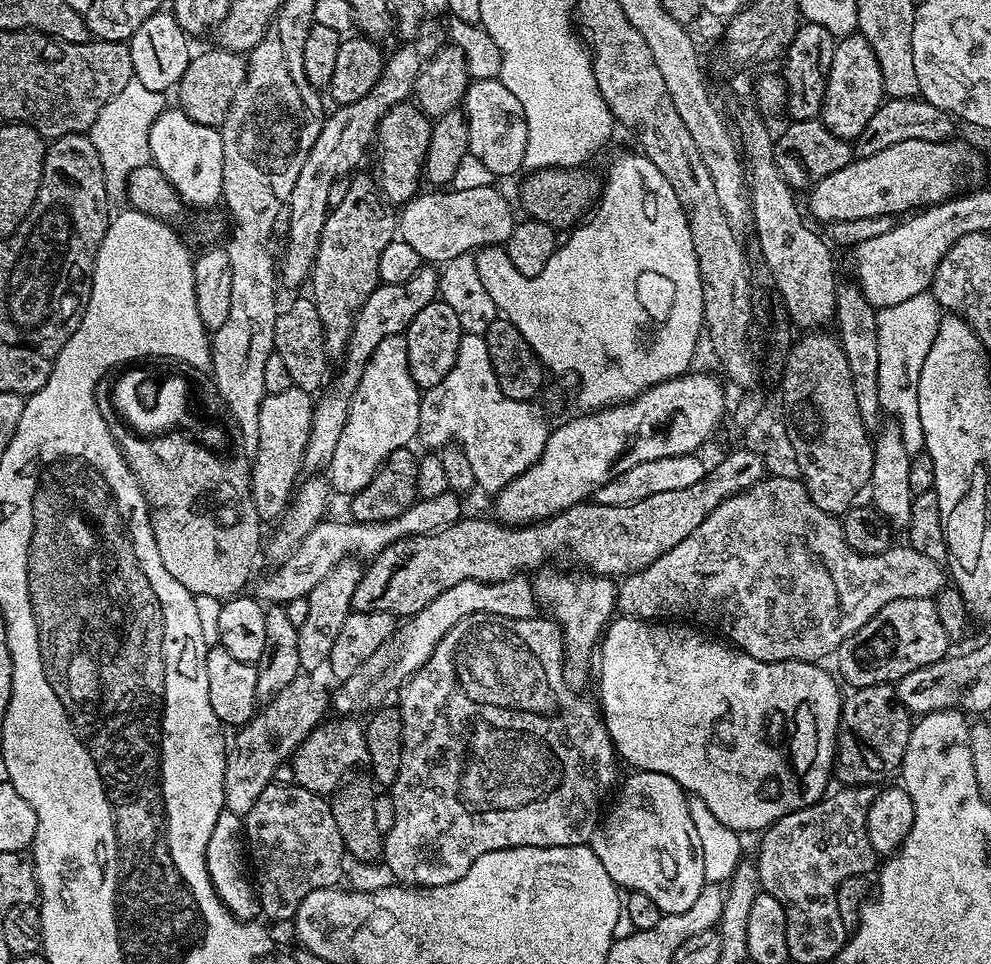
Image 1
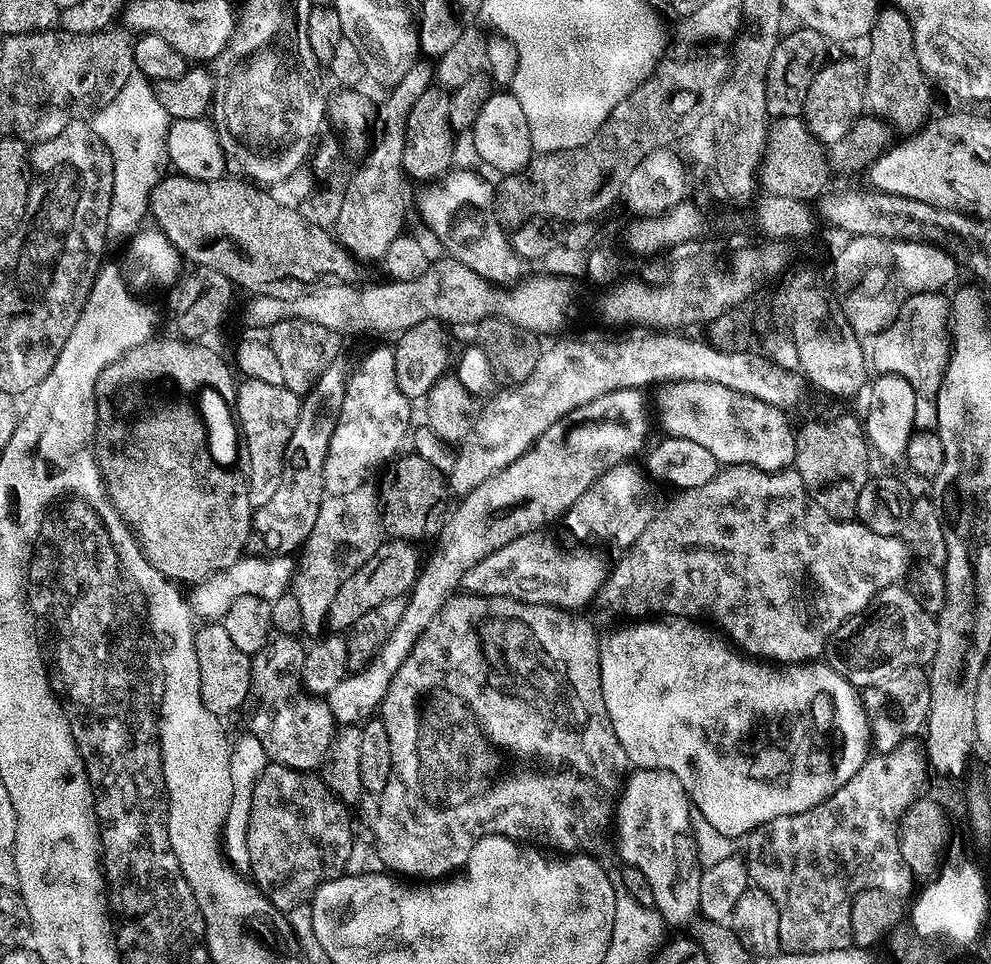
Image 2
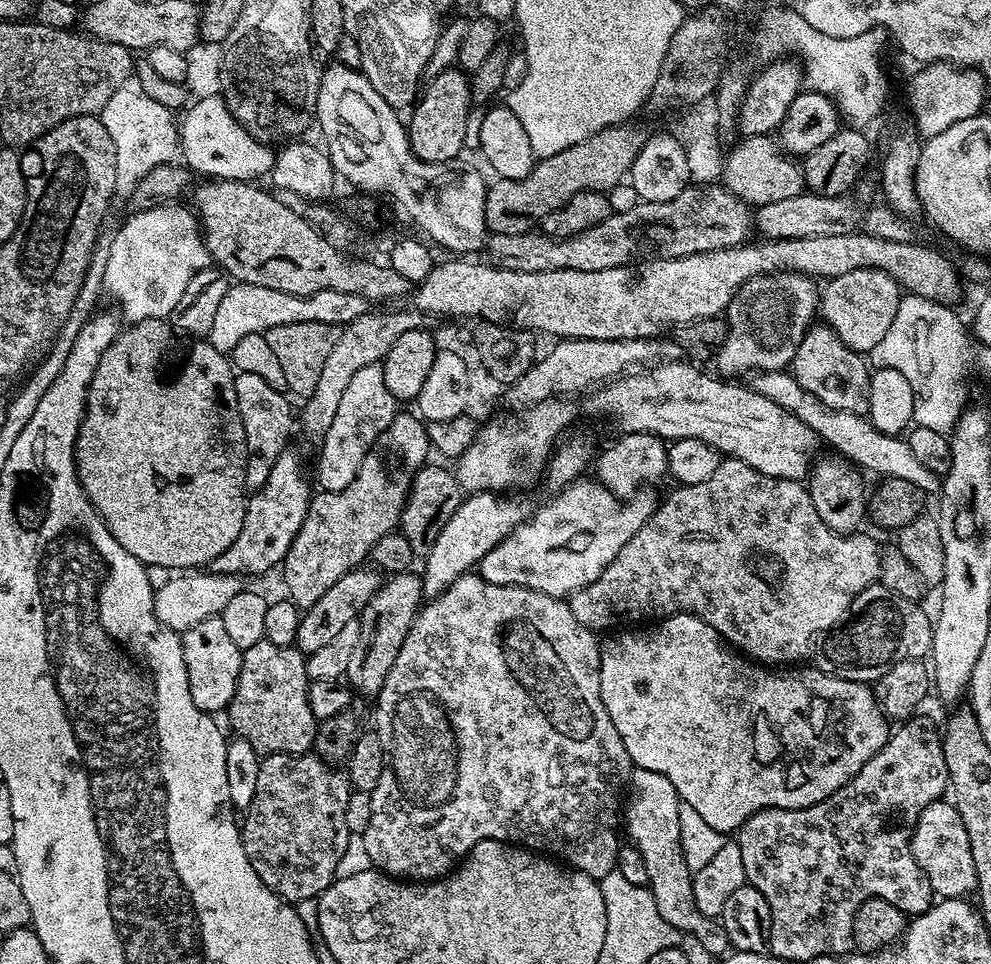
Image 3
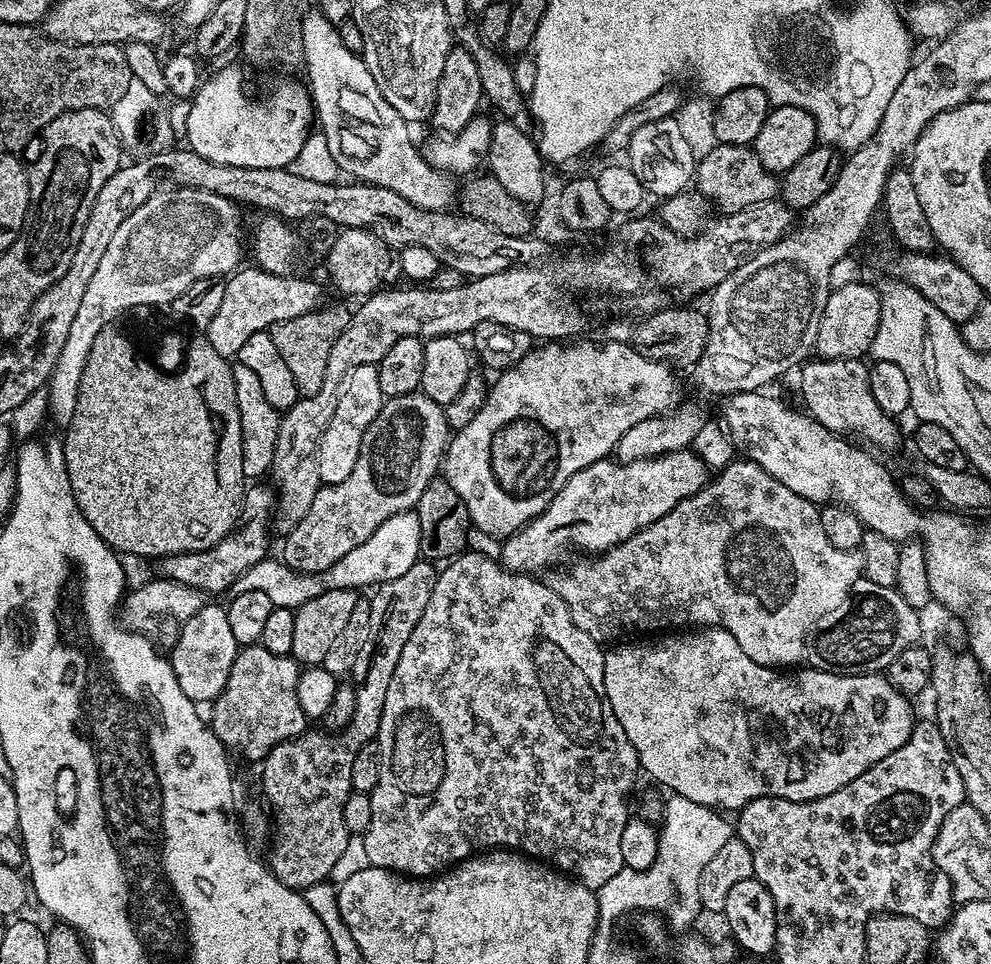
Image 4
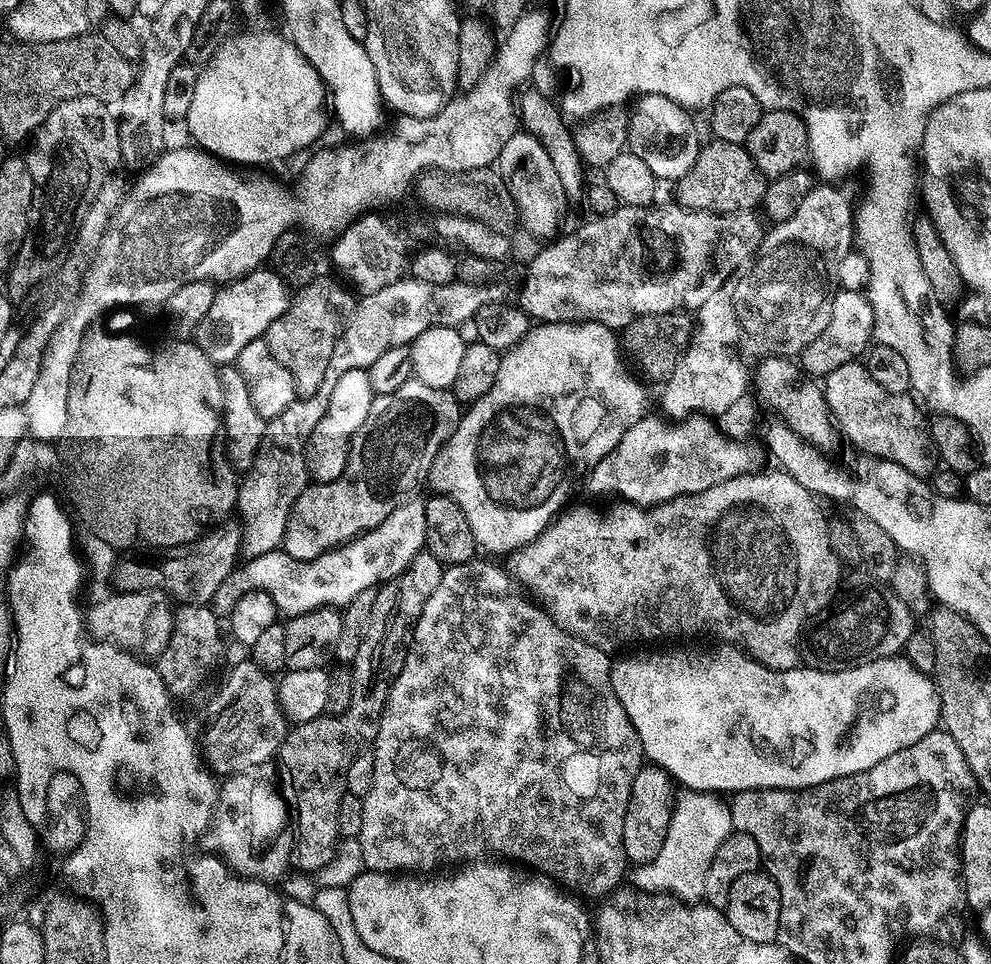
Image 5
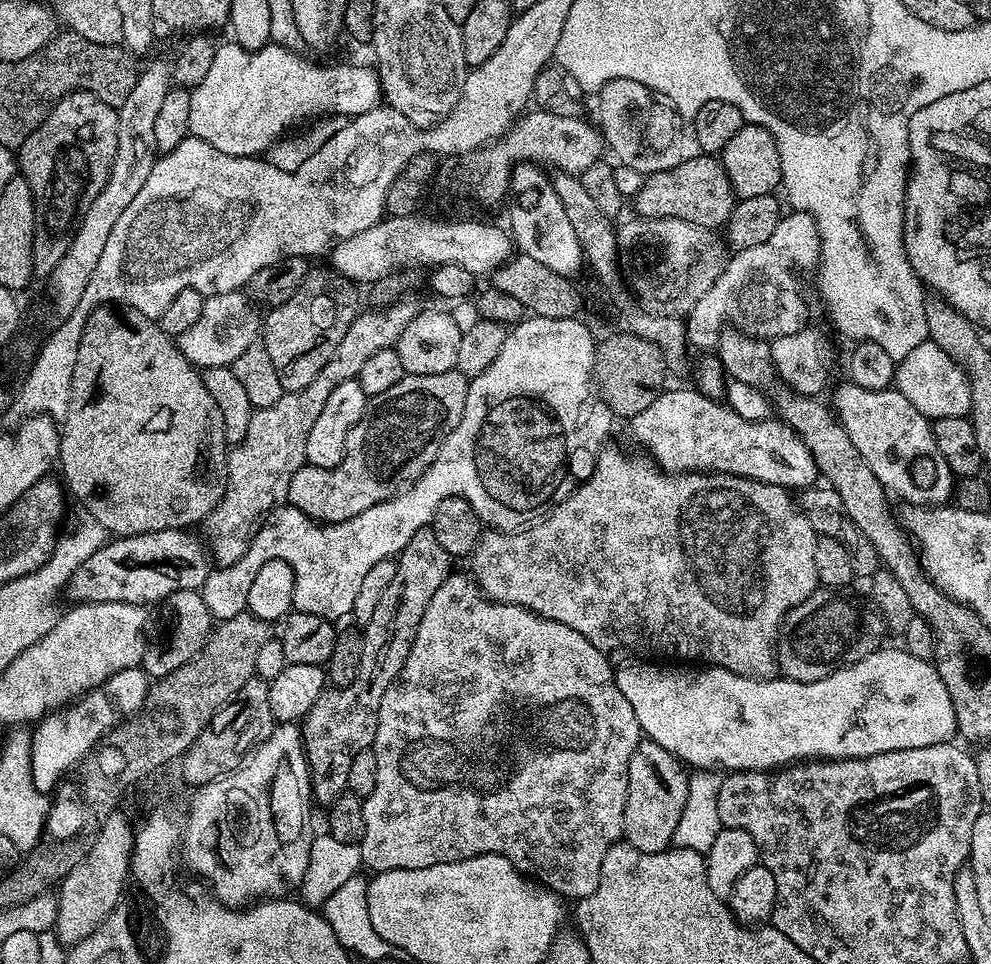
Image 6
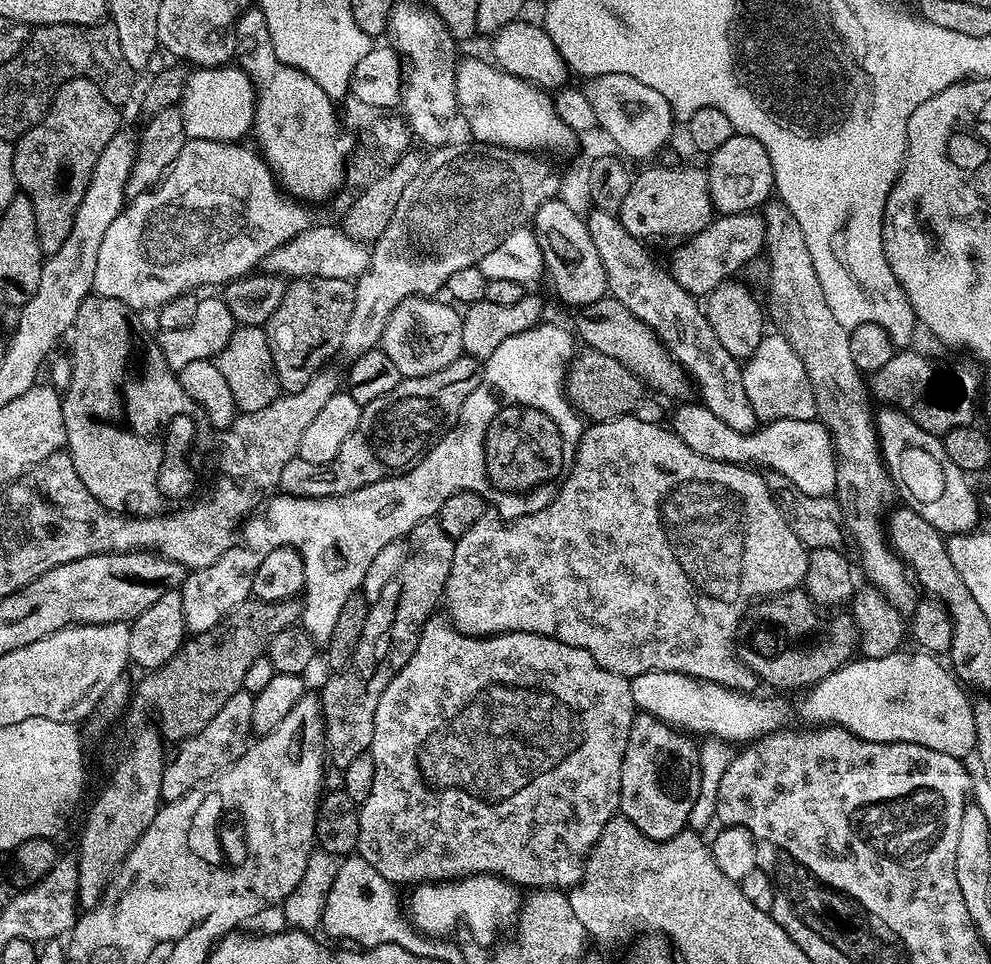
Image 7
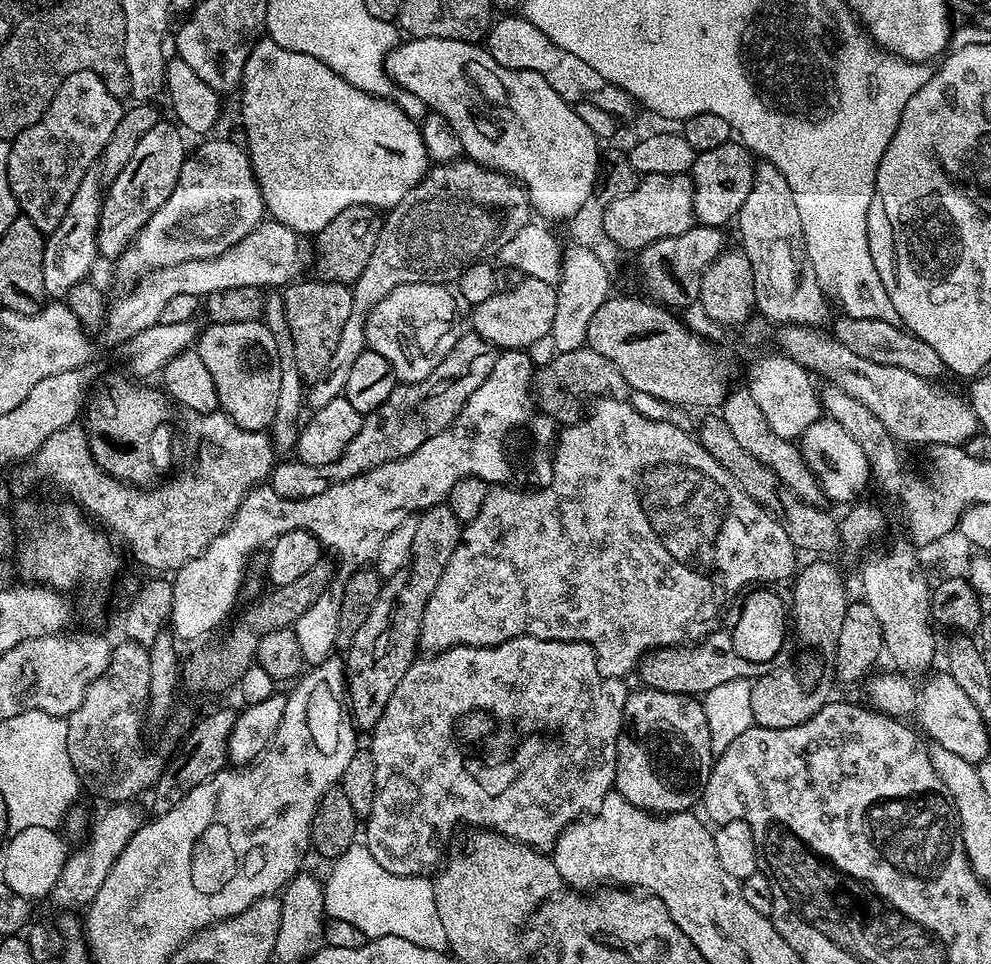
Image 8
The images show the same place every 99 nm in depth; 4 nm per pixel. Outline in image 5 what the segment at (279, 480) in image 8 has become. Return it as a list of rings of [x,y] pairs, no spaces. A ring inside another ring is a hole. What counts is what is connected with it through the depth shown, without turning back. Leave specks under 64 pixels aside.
[[[415,378],[398,386],[394,394],[373,395],[370,414],[366,414],[366,422],[362,422],[362,426],[358,426],[358,430],[352,435],[346,470],[342,470],[338,478],[325,484],[309,483],[308,487],[302,490],[302,494],[298,494],[284,531],[283,551],[290,553],[291,556],[312,560],[318,554],[328,552],[353,536],[368,532],[380,524],[382,518],[398,510],[398,506],[413,499],[419,493],[416,491],[422,486],[425,487],[434,458],[456,429],[461,415],[462,405],[452,391],[426,386],[426,382]]]

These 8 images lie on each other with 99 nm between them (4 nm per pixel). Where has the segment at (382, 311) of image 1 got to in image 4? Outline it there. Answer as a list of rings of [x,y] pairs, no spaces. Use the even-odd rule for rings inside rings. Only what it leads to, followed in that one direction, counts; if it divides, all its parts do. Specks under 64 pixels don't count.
[[[252,486],[246,492],[246,504],[250,509],[252,507],[252,517],[243,525],[244,536],[233,534],[222,538],[222,542],[218,542],[210,550],[202,550],[201,552],[187,552],[186,554],[178,554],[177,556],[163,557],[164,572],[163,579],[173,580],[176,584],[182,586],[190,586],[194,590],[205,594],[211,592],[228,592],[234,581],[242,575],[251,564],[262,562],[269,555],[268,552],[268,528],[270,532],[270,520],[264,517],[264,507],[268,503],[273,503],[274,492],[271,487],[256,488],[260,486]]]

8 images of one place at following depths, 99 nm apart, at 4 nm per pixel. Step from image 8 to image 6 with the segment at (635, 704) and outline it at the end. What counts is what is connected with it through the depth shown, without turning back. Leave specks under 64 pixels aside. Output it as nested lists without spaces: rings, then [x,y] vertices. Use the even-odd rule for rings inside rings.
[[[644,738],[630,758],[623,839],[646,854],[666,852],[672,844],[682,806],[686,804],[689,773],[674,754],[662,750],[653,740]]]

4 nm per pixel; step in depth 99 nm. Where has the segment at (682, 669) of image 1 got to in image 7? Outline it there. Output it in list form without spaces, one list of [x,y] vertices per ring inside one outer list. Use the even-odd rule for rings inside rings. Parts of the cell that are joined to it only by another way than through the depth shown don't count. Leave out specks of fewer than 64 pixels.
[[[897,650],[885,657],[863,657],[853,658],[847,664],[843,664],[839,670],[832,672],[824,680],[819,680],[818,683],[812,685],[810,691],[800,700],[800,716],[805,725],[808,726],[839,726],[845,728],[850,734],[854,734],[858,738],[862,738],[868,742],[910,742],[918,746],[926,746],[930,750],[938,750],[942,754],[950,754],[951,756],[959,756],[968,758],[973,755],[975,746],[975,728],[974,714],[972,713],[973,701],[970,699],[969,693],[965,691],[959,680],[947,667],[944,668],[939,664],[935,655],[921,652],[919,650],[911,650],[912,652],[904,652],[905,650]],[[647,672],[631,677],[630,683],[639,711],[649,712],[663,724],[700,738],[727,740],[733,746],[743,746],[771,732],[781,731],[785,723],[784,708],[776,700],[763,700],[760,694],[735,692],[732,688],[681,672]]]

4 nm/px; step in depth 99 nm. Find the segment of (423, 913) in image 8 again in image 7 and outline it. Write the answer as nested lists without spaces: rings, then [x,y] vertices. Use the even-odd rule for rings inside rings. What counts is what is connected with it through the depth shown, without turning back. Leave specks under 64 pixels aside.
[[[359,854],[349,855],[340,860],[340,869],[334,878],[334,886],[330,886],[330,894],[326,894],[326,906],[322,910],[320,928],[336,942],[344,939],[358,942],[364,948],[375,948],[385,943],[388,928],[384,925],[384,916],[380,911],[388,908],[396,900],[397,889],[370,862],[366,862]]]

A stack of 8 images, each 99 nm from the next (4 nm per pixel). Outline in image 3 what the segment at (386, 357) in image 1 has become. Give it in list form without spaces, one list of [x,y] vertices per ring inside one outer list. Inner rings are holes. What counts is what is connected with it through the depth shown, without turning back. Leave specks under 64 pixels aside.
[[[379,363],[362,366],[354,378],[342,390],[342,402],[338,402],[338,410],[334,414],[334,422],[324,431],[320,444],[320,457],[316,460],[316,480],[325,492],[346,490],[350,482],[358,474],[362,466],[362,458],[373,451],[380,435],[388,429],[392,419],[398,414],[398,401],[386,390],[386,378],[383,367]]]

